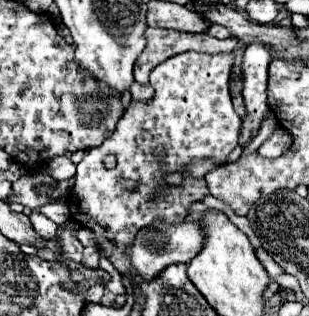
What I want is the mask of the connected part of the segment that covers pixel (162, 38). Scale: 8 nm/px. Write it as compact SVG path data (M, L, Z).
M148 29L146 39L148 45L134 65L134 79L142 85L148 83L148 73L154 69L154 65L178 53L184 51L222 53L222 51L236 51L242 47L242 41L238 41L236 37L214 39L208 33L182 33L172 29Z

